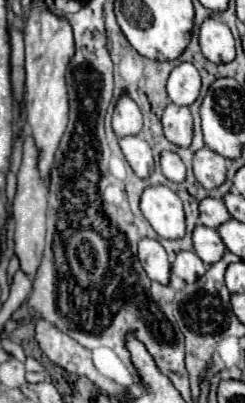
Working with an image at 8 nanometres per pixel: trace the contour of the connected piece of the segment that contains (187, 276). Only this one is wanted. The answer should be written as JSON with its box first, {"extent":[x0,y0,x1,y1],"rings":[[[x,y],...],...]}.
{"extent":[172,251,206,283],"rings":[[[182,251],[176,255],[176,261],[172,265],[172,273],[176,273],[186,283],[194,283],[206,273],[206,267],[202,259],[194,251]]]}

